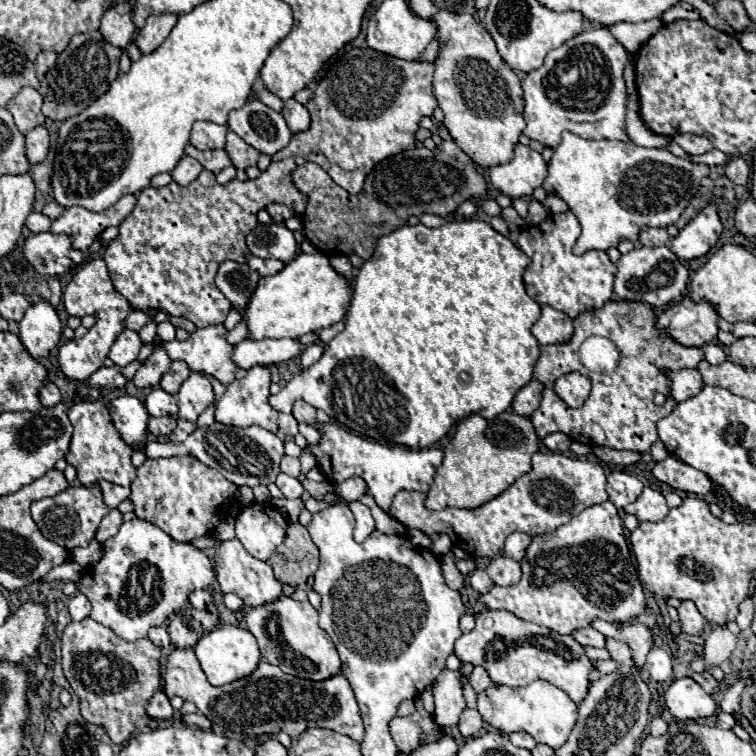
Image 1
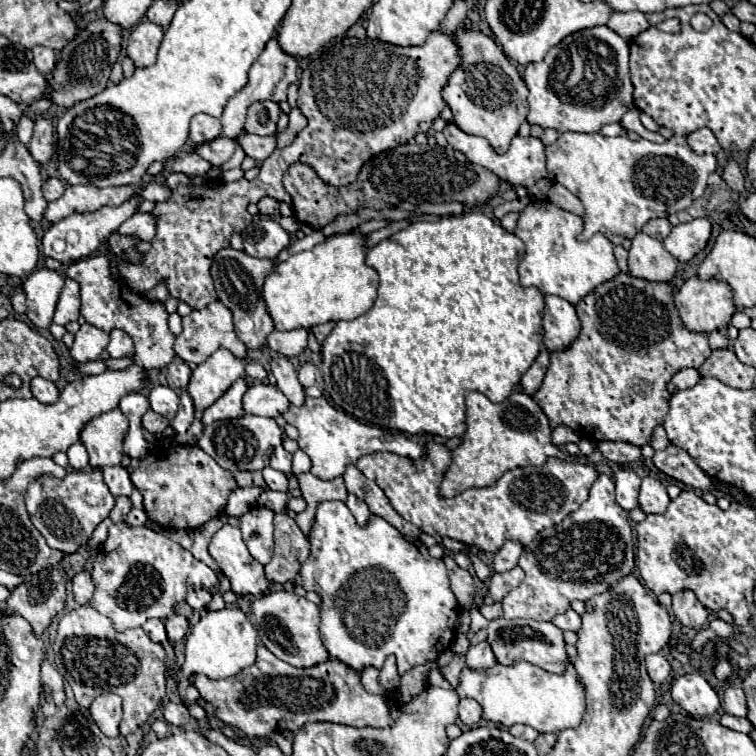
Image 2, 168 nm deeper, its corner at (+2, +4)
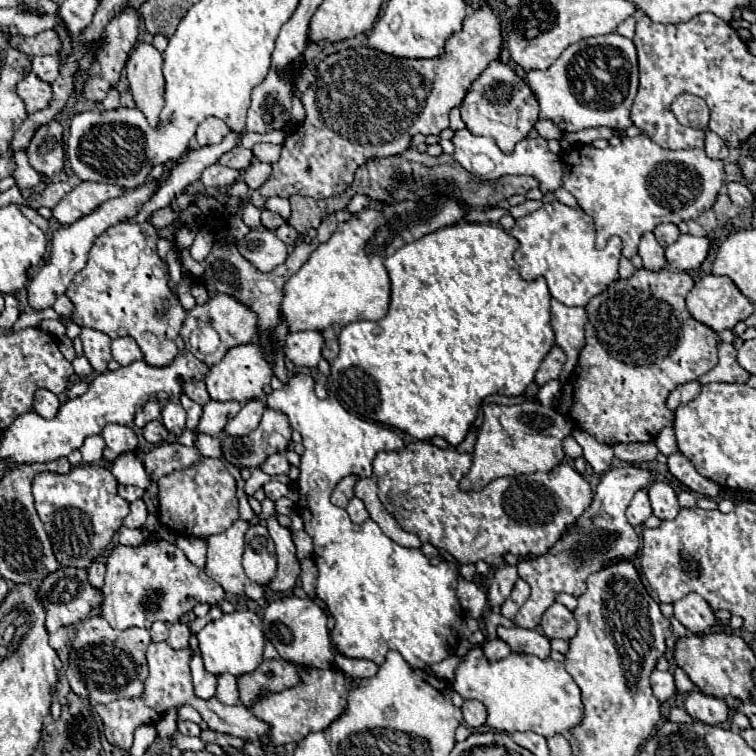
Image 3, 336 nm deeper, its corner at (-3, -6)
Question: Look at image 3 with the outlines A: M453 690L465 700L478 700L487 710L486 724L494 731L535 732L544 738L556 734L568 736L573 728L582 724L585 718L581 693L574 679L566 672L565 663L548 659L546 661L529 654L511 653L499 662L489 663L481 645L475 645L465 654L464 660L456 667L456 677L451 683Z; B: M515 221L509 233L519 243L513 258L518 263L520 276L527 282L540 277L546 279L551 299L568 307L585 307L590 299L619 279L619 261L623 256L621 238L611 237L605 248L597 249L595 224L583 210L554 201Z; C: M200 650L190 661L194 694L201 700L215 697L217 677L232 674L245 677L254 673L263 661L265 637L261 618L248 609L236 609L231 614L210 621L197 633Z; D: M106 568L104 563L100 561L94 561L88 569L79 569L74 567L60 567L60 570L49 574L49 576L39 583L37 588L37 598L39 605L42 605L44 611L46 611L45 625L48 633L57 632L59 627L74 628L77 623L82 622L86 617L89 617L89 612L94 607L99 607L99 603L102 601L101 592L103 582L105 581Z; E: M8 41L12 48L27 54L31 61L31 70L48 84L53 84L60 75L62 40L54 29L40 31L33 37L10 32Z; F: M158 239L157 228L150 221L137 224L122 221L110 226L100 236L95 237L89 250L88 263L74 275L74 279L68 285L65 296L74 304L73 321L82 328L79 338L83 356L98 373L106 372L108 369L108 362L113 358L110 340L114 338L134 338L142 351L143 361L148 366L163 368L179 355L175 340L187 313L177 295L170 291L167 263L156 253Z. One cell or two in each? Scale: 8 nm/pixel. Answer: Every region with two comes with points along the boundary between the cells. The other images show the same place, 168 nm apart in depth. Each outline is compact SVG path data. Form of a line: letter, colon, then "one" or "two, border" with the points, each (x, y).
A: one
B: one
C: two, border (199, 652), (204, 669), (216, 677)
D: two, border (87, 569), (86, 580), (98, 591)
E: two, border (59, 55), (37, 54), (30, 58)
F: two, border (82, 328), (97, 329), (105, 333), (110, 339)

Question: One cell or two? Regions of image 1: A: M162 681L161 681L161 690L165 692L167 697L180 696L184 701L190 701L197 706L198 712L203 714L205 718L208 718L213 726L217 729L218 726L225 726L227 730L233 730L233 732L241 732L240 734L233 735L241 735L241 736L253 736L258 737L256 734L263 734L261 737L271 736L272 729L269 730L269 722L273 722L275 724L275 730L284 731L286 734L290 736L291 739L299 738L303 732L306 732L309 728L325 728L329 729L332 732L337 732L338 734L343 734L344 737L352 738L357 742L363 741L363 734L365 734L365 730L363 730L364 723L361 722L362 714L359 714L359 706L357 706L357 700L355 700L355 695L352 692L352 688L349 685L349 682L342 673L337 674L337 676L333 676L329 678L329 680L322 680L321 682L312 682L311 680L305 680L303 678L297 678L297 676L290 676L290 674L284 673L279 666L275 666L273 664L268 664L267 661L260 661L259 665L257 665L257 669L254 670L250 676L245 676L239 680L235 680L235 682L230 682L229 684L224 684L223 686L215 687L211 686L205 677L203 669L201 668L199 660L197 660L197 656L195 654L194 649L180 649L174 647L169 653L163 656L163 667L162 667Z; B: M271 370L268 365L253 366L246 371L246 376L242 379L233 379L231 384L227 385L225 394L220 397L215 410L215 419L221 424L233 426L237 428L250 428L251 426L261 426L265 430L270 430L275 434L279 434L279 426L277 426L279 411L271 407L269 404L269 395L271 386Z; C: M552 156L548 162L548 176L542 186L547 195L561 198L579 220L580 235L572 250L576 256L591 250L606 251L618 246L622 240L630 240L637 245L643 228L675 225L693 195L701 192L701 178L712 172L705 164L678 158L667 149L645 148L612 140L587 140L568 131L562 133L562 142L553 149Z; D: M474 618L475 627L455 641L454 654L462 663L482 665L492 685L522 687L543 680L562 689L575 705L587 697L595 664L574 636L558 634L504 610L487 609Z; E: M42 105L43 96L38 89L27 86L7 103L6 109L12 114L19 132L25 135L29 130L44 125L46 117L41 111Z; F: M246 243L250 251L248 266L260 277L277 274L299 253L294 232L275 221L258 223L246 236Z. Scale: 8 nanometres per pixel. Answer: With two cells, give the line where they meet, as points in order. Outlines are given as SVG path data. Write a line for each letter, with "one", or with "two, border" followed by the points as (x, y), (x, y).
A: one
B: one
C: one
D: one
E: one
F: two, border (250, 255), (263, 258), (272, 257), (279, 259), (285, 265)

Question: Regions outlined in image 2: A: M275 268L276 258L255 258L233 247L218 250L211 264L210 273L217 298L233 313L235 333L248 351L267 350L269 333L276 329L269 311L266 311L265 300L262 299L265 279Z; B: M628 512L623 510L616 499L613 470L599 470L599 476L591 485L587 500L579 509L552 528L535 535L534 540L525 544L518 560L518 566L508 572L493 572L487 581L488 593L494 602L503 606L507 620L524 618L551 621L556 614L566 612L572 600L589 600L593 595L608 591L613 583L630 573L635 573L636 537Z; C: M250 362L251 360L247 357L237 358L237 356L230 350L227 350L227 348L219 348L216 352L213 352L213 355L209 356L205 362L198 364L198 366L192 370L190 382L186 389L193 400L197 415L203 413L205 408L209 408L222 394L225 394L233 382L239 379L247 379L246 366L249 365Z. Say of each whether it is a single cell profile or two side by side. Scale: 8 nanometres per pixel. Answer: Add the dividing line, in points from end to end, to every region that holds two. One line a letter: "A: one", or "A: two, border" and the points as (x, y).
A: one
B: two, border (518, 564), (524, 573), (524, 577), (502, 598), (501, 602)
C: one

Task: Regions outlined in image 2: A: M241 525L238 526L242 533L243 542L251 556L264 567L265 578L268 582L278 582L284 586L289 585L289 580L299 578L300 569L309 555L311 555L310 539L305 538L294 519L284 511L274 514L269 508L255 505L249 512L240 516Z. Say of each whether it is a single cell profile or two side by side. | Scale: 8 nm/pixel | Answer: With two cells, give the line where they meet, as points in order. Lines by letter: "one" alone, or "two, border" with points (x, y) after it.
A: two, border (274, 514), (272, 520), (273, 553), (268, 562), (263, 566)

